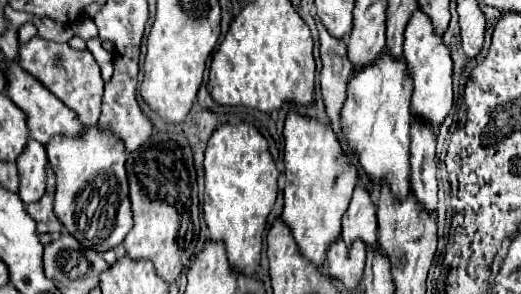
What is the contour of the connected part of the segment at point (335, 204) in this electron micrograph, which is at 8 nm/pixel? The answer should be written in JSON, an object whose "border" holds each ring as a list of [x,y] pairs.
{"border":[[[288,112],[284,124],[284,212],[282,218],[290,226],[300,252],[316,266],[326,260],[328,244],[340,236],[340,220],[346,212],[352,190],[358,184],[356,168],[344,158],[340,142],[326,122]]]}

